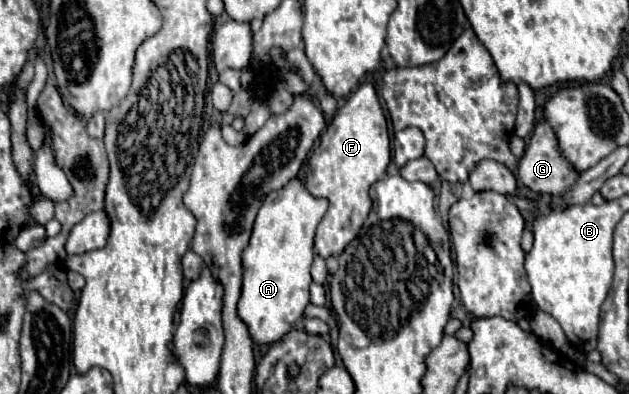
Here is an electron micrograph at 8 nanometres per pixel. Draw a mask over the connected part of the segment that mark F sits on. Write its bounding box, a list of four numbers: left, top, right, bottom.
[307,83,391,255]

